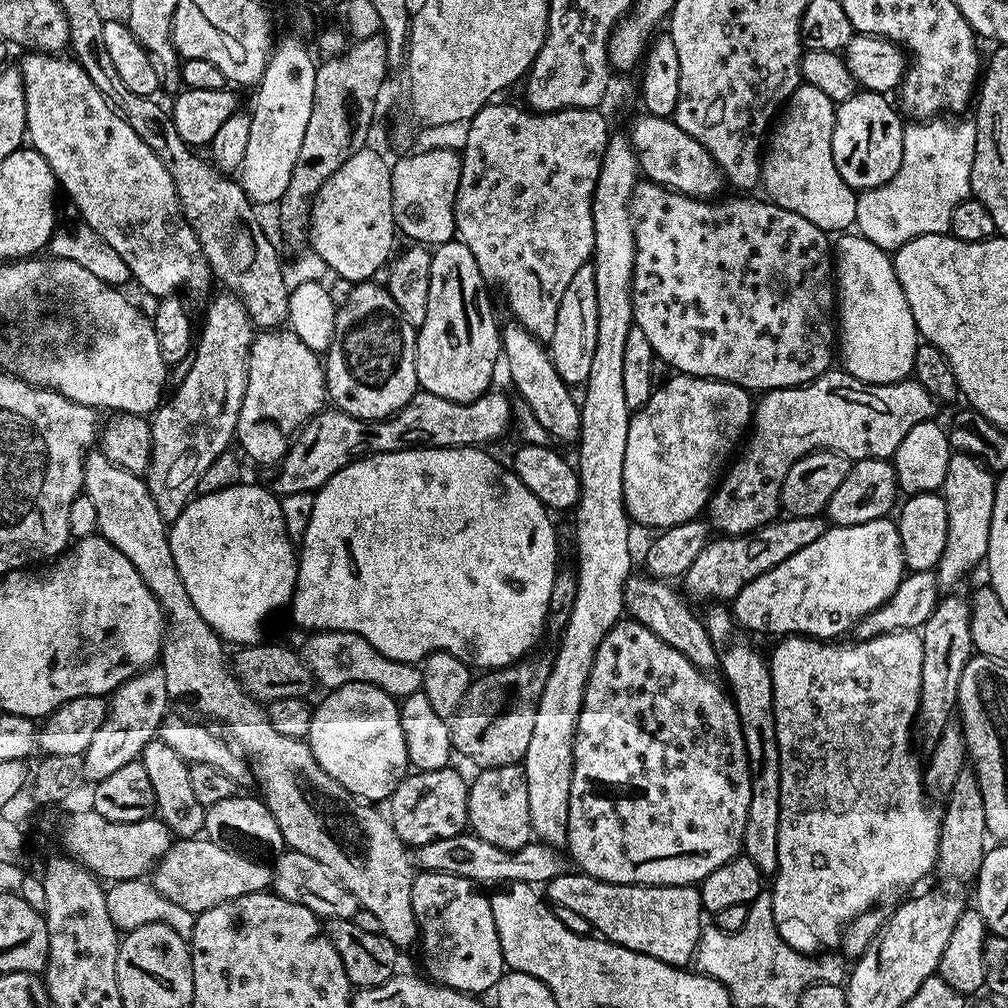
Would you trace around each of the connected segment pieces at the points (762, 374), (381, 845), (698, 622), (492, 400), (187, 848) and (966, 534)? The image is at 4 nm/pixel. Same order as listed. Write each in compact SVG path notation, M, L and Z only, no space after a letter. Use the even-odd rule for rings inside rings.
M644 178L637 183L636 190L632 195L632 229L636 239L636 257L634 258L634 274L632 275L632 319L635 327L646 334L646 339L650 341L653 353L660 356L677 373L686 376L706 376L710 380L725 380L731 384L737 384L749 390L757 390L761 393L771 392L774 388L799 388L808 385L812 380L818 379L823 372L829 371L833 367L832 356L834 360L834 349L838 344L838 320L834 315L834 252L830 247L829 233L824 232L814 222L806 222L802 214L794 214L782 206L769 202L767 199L761 200L724 200L725 198L716 198L709 202L707 199L699 196L687 196L681 192L672 192L664 188L661 184L656 184L653 180Z
M93 450L88 453L84 459L84 490L83 495L88 496L94 504L97 511L97 526L99 535L118 549L122 554L126 554L126 558L130 558L130 566L134 566L134 570L138 570L138 574L142 578L142 582L146 582L146 586L154 594L154 598L159 602L160 609L164 612L164 623L166 631L164 633L164 642L158 657L159 663L164 669L166 674L166 690L169 697L176 698L176 696L193 696L196 699L196 708L201 712L204 717L209 721L212 720L225 720L226 723L232 724L228 728L227 735L234 741L235 747L254 765L254 780L258 785L260 783L259 795L264 801L264 805L270 810L270 814L274 814L274 818L278 822L278 826L284 835L284 843L291 851L301 852L302 854L310 854L310 858L318 858L318 862L322 862L322 866L326 866L326 870L330 870L335 876L340 879L340 884L346 890L350 890L350 894L354 894L354 898L360 903L361 908L371 910L378 918L378 923L382 925L382 933L385 938L398 950L404 950L411 944L417 943L420 927L416 924L416 915L414 914L414 906L412 905L412 877L414 875L414 860L410 855L409 849L406 847L403 840L398 838L398 834L394 830L391 819L387 815L384 816L379 812L379 807L373 806L369 801L350 794L350 790L346 790L338 782L334 782L334 778L330 778L330 774L326 774L326 770L322 770L322 766L318 766L318 758L314 758L314 754L310 750L310 746L304 740L295 740L292 736L286 734L278 734L278 730L274 730L274 726L268 721L267 711L257 701L253 700L251 696L245 692L244 688L236 680L236 675L232 672L230 667L230 656L226 649L225 641L217 636L216 631L212 629L208 623L203 620L198 614L198 609L194 606L194 602L190 602L190 594L186 594L186 586L182 582L182 574L178 574L178 566L174 566L174 554L170 550L170 542L168 541L169 525L162 518L162 514L158 514L158 506L154 506L154 498L148 489L148 482L144 476L135 476L130 474L130 470L126 470L122 466L118 466L114 462L110 462L110 458L106 458L106 454L99 450Z
M633 574L624 584L624 611L631 619L645 624L651 632L658 634L662 642L674 646L674 650L690 658L690 662L702 672L715 673L718 668L716 647L704 628L704 621L688 609L685 597L679 591L676 593L672 587L671 583L657 580L654 576Z
M418 390L393 414L385 420L363 420L339 410L321 410L296 433L293 441L288 446L288 452L277 464L271 465L262 479L263 487L267 488L273 496L282 498L286 494L299 492L315 493L331 476L338 474L347 464L361 460L363 456L373 456L383 452L397 452L403 448L470 448L473 446L488 446L491 440L496 440L509 427L514 424L514 408L502 393L489 390L484 395L472 400L468 404L450 402L446 398L438 398L438 394L430 394Z
M212 838L177 839L156 865L154 885L170 901L178 903L185 910L199 914L214 906L222 906L222 902L242 898L246 894L269 891L272 868L259 864L248 856L251 855L233 850L227 843L217 842Z
M953 451L950 466L946 466L946 478L942 495L948 503L950 530L946 530L946 550L934 571L941 589L952 590L956 583L988 555L990 542L990 518L994 514L994 494L998 491L997 477L981 460L970 454Z

